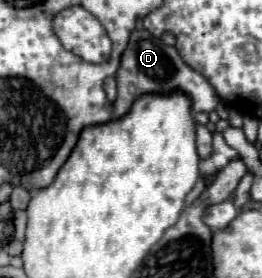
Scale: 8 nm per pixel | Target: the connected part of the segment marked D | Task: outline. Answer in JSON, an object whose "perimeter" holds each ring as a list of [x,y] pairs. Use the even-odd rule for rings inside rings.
{"perimeter":[[[134,30],[128,48],[122,56],[122,66],[118,70],[118,98],[114,102],[114,118],[122,118],[130,112],[132,104],[146,94],[172,94],[184,92],[192,102],[192,112],[212,112],[218,104],[214,88],[208,84],[200,72],[184,64],[180,52],[174,46],[166,46],[160,38],[154,38],[146,30]]]}

